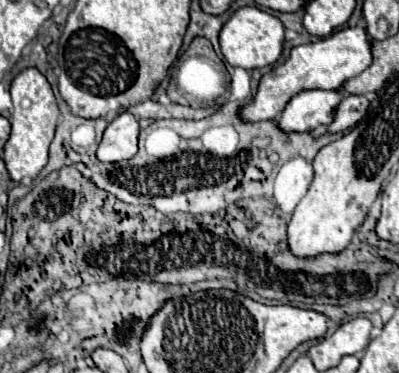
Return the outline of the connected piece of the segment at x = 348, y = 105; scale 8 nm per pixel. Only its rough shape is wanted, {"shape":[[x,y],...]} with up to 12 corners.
{"shape":[[344,96],[328,134],[356,126],[368,110],[364,96]]}

